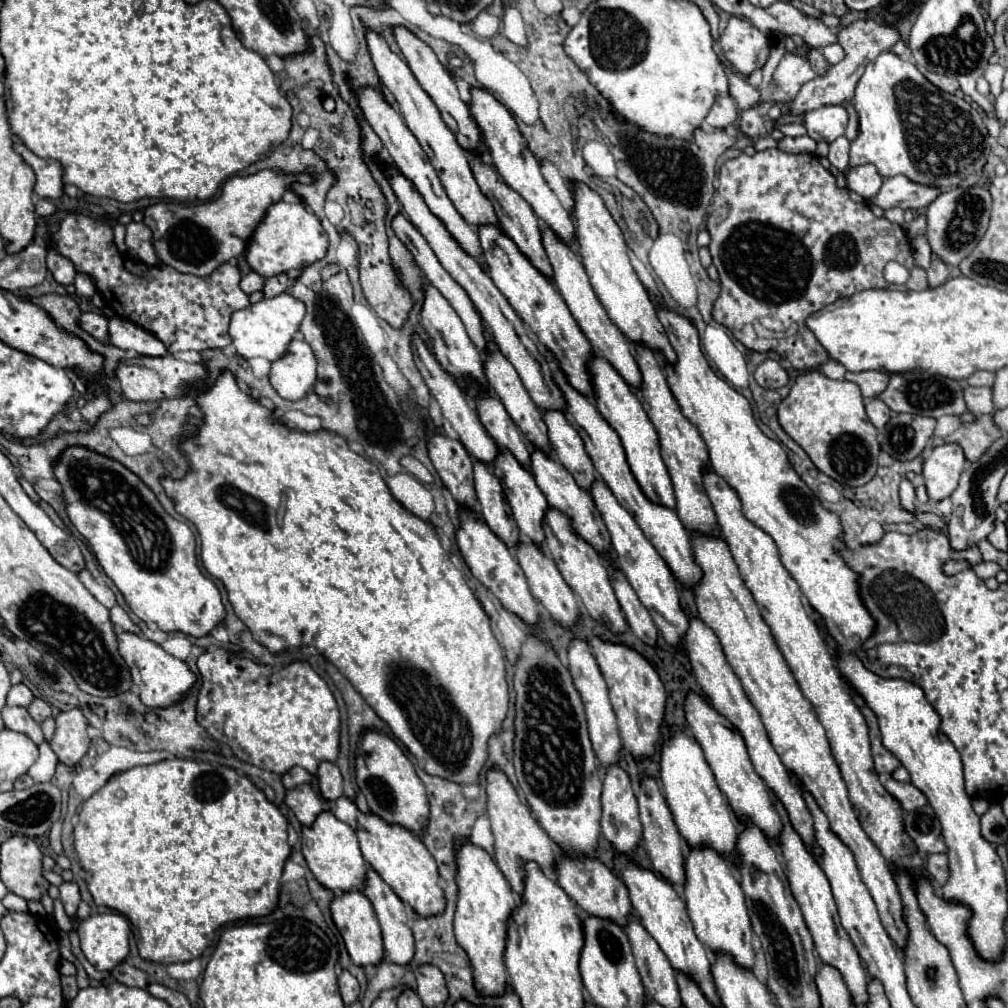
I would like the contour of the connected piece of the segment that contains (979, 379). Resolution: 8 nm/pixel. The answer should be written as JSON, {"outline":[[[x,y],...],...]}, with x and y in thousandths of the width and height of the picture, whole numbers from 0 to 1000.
{"outline":[[[967,368],[959,376],[959,382],[965,382],[965,384],[985,384],[985,380],[987,380],[987,370],[983,368]]]}

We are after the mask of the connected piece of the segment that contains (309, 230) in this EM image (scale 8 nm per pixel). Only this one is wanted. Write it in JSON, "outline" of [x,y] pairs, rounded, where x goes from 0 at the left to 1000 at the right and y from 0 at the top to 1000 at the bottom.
{"outline":[[[271,201],[259,223],[253,227],[247,243],[245,243],[245,259],[247,263],[263,277],[285,271],[289,267],[303,267],[313,259],[318,259],[324,251],[324,231],[316,217],[305,209],[301,201]]]}

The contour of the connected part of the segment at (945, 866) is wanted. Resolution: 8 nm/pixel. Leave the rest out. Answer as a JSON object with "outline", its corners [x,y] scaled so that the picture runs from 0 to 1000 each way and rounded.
{"outline":[[[920,848],[920,864],[930,876],[938,876],[941,872],[941,852],[939,848]]]}

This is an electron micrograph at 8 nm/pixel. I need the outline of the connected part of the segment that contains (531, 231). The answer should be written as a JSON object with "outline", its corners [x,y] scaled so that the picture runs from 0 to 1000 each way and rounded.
{"outline":[[[469,154],[469,174],[477,186],[477,189],[485,195],[485,199],[489,201],[491,205],[491,211],[495,215],[495,221],[499,225],[499,229],[503,231],[505,237],[509,237],[509,241],[515,245],[515,249],[545,277],[549,279],[549,267],[547,267],[547,261],[543,257],[543,251],[541,251],[541,245],[539,245],[539,237],[537,237],[537,221],[533,217],[533,213],[527,209],[527,203],[515,193],[511,191],[507,186],[503,186],[501,182],[495,182],[491,170],[487,164],[483,164],[475,154]]]}

